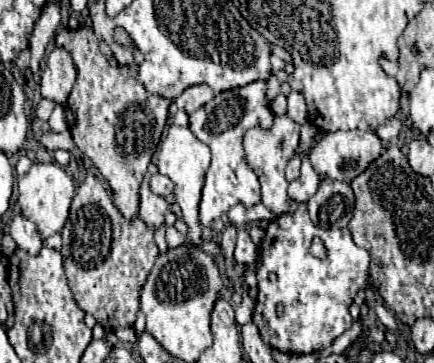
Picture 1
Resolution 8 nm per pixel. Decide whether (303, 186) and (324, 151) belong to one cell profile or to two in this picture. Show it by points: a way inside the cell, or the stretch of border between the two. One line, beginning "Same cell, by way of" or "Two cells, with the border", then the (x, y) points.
Two cells, with the border (311, 150), (309, 160), (311, 161), (314, 171), (316, 171), (316, 173), (318, 173), (319, 175), (319, 178), (321, 178)

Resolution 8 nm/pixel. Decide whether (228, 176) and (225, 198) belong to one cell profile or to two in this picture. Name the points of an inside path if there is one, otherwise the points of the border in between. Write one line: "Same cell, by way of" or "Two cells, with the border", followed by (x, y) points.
Same cell, by way of (223, 183)

